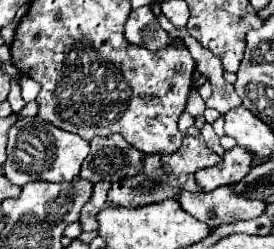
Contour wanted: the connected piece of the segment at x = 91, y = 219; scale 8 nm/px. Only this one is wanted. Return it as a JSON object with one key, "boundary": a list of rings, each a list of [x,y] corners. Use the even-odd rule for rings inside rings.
{"boundary":[[[185,137],[183,139],[183,145],[179,147],[179,151],[171,153],[171,155],[147,155],[145,159],[145,169],[131,177],[131,179],[125,179],[125,181],[119,181],[119,183],[95,183],[93,185],[93,195],[91,199],[85,203],[83,211],[81,211],[81,231],[95,231],[97,229],[97,219],[95,215],[101,211],[101,209],[107,209],[107,207],[115,207],[115,205],[129,205],[129,207],[137,207],[137,205],[147,205],[147,203],[157,203],[157,201],[163,201],[163,199],[169,199],[169,197],[175,197],[181,189],[185,191],[199,191],[197,183],[195,183],[195,171],[201,169],[201,167],[211,167],[211,165],[217,165],[221,161],[219,155],[215,155],[207,145],[205,141],[199,137]]]}

